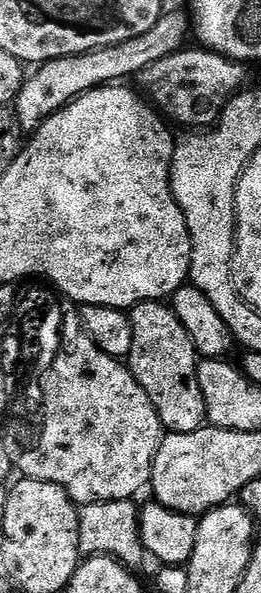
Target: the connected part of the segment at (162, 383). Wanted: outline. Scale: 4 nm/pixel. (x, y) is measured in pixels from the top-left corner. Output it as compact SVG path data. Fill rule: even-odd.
M149 300L129 309L128 315L132 326L132 346L128 357L128 367L132 378L136 378L144 394L148 394L163 429L166 432L191 432L203 427L207 423L207 418L204 394L200 394L198 381L200 357L198 351L192 346L192 338L188 338L188 330L184 330L180 318L176 318L173 307L166 302Z

